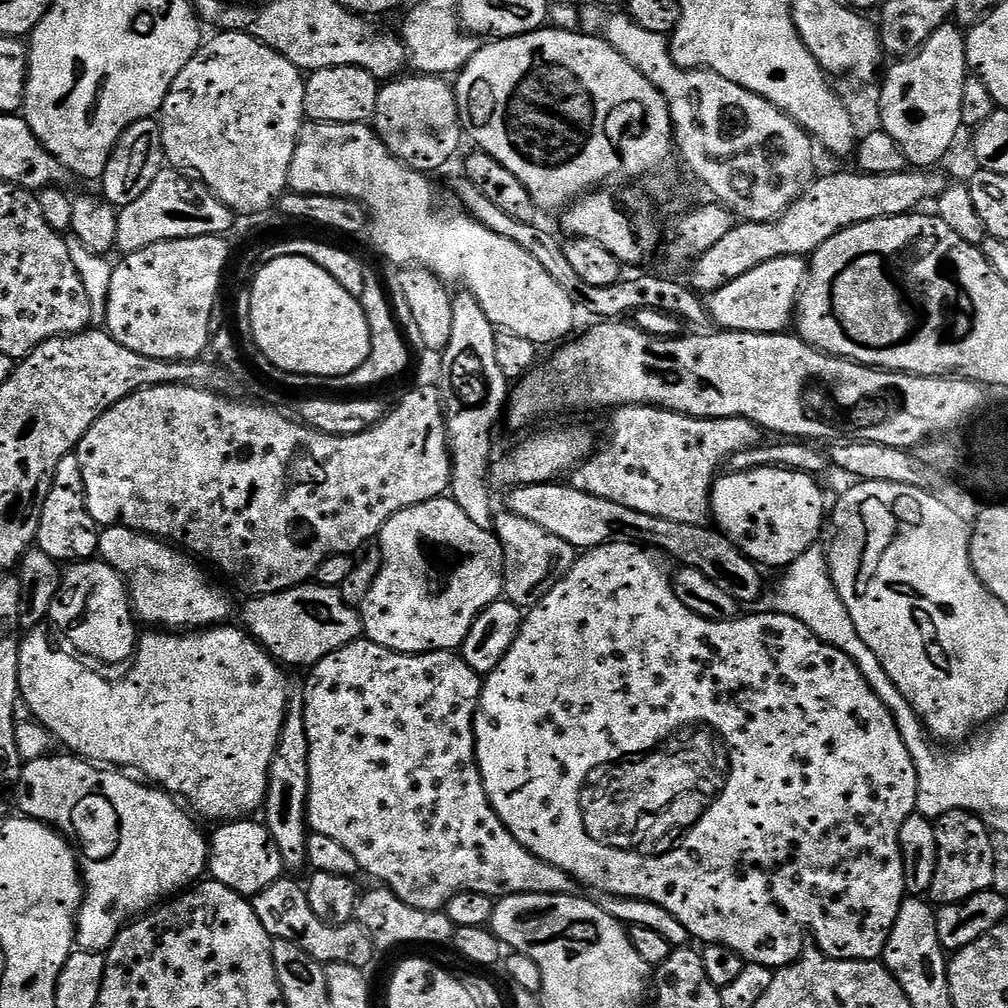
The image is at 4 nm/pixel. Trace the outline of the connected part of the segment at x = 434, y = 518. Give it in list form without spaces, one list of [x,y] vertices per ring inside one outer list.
[[[452,498],[427,500],[394,514],[385,522],[379,544],[380,570],[370,594],[358,608],[363,635],[378,646],[409,654],[459,649],[478,614],[504,596],[504,551],[500,539],[474,525]]]

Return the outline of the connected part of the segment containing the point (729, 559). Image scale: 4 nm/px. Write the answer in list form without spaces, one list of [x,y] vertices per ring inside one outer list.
[[[568,482],[522,486],[511,489],[507,496],[507,511],[518,514],[518,518],[526,518],[526,522],[534,522],[534,526],[542,526],[542,530],[550,530],[550,534],[570,542],[570,546],[578,550],[621,542],[638,544],[657,553],[665,552],[677,560],[677,565],[706,574],[710,582],[724,585],[745,605],[756,604],[764,596],[761,565],[751,555],[733,550],[727,543],[720,544],[722,536],[715,527],[654,518],[654,514],[642,514],[642,510],[630,510],[630,506],[618,506],[618,502],[594,498],[594,494],[586,494]]]

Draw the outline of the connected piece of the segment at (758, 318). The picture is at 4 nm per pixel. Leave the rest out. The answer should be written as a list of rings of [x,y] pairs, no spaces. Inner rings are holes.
[[[783,256],[760,264],[707,297],[711,323],[725,332],[783,333],[793,323],[809,271],[809,261],[802,256]]]

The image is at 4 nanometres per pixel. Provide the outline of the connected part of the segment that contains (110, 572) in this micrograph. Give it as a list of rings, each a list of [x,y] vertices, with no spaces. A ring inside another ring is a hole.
[[[93,558],[69,563],[60,582],[58,604],[59,607],[72,608],[68,612],[72,619],[68,624],[68,640],[77,653],[93,656],[104,664],[127,665],[135,657],[138,631],[132,598],[128,595],[124,577],[107,562]]]

